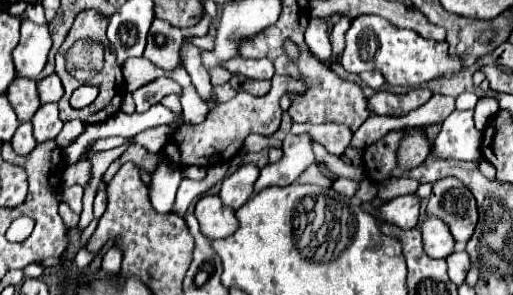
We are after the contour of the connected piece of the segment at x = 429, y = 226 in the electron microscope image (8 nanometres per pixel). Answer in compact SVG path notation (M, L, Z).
M426 217L422 223L422 237L424 237L424 249L430 257L448 257L454 251L454 237L448 229L448 225L438 217Z

